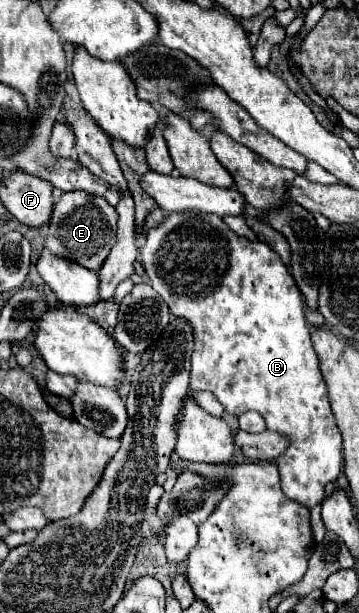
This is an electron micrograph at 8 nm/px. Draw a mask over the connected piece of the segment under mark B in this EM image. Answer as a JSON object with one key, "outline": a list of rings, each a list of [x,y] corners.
{"outline":[[[186,211],[186,213],[168,213],[164,217],[164,221],[156,223],[154,227],[148,229],[146,243],[140,249],[140,261],[144,265],[144,271],[146,271],[148,279],[150,279],[150,285],[166,301],[168,309],[172,311],[172,315],[180,317],[180,319],[186,319],[186,323],[192,327],[194,353],[192,353],[192,369],[190,369],[190,387],[194,391],[212,391],[218,397],[218,401],[224,405],[224,409],[228,413],[236,415],[236,417],[242,415],[244,411],[258,411],[264,417],[266,427],[270,431],[278,431],[278,433],[290,437],[288,451],[282,457],[276,459],[278,469],[280,469],[280,479],[282,479],[282,491],[286,493],[286,497],[298,501],[300,505],[306,505],[308,509],[312,509],[314,505],[322,503],[322,499],[324,499],[324,485],[328,481],[336,481],[338,475],[340,475],[340,469],[342,469],[342,435],[340,435],[340,429],[338,429],[336,419],[334,419],[332,409],[330,409],[328,389],[326,389],[324,377],[322,377],[322,373],[318,369],[318,355],[314,353],[314,347],[312,347],[310,329],[308,329],[306,315],[304,315],[302,295],[300,295],[292,275],[288,273],[288,267],[278,257],[278,253],[274,253],[262,241],[250,241],[246,237],[238,237],[230,227],[226,227],[226,223],[220,217],[214,217],[214,213]]]}

